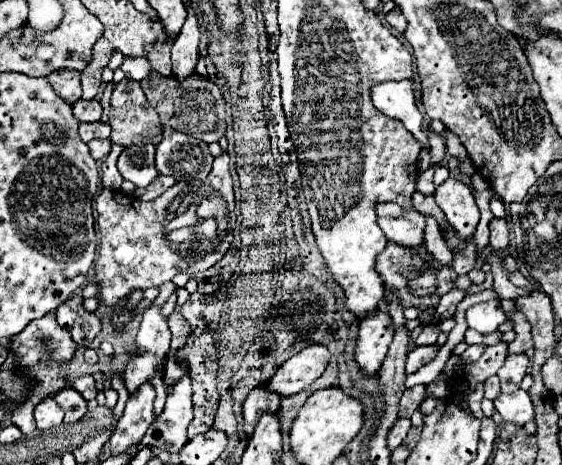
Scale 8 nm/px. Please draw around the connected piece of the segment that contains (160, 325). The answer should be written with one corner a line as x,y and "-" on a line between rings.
166,283
160,287
160,295
156,297
156,301
152,303
152,307
148,311
144,311
142,315
142,323
140,323
140,331
136,335
136,351
134,355
128,359
126,369
124,369
124,383
128,387
130,393
134,393
134,389
138,385
144,385
146,381
154,381
154,389
156,389
156,399
154,399
154,415
158,417
164,409
164,401
166,401
166,387
164,387
164,361
166,361
166,353
170,349
170,329
168,329
168,319
160,315
160,307
164,305
164,301
176,291
174,283

